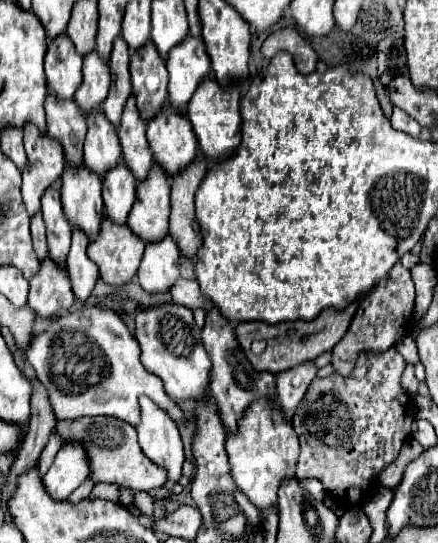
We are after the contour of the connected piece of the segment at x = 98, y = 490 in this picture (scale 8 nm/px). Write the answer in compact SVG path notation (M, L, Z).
M97 484L91 492L93 498L105 498L105 500L113 500L119 502L119 494L117 494L117 486L113 484Z

